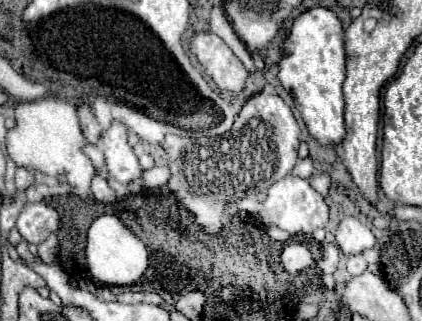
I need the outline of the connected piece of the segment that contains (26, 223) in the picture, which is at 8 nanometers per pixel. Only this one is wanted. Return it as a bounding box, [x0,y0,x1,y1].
[17,202,59,244]

